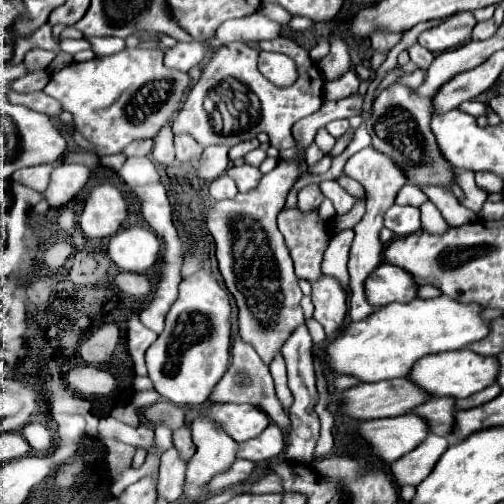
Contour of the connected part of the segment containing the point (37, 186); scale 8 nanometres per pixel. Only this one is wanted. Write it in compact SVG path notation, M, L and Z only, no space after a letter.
M43 165L43 167L25 167L15 171L13 179L35 189L35 191L45 191L49 185L49 175L53 171L53 165Z

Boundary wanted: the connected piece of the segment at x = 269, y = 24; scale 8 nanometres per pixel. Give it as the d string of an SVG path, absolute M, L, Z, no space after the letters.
M253 13L251 17L243 19L231 19L223 23L215 35L215 39L209 39L211 47L221 47L231 41L261 41L261 39L273 39L279 37L281 25L273 23L273 19L267 19L261 13Z

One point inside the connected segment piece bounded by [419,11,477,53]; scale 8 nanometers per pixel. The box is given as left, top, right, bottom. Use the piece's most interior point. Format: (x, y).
(455, 31)

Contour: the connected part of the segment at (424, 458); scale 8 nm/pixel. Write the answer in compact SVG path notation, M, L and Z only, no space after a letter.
M429 435L417 449L403 455L391 465L391 473L399 485L419 485L435 467L439 457L449 447L445 437Z

